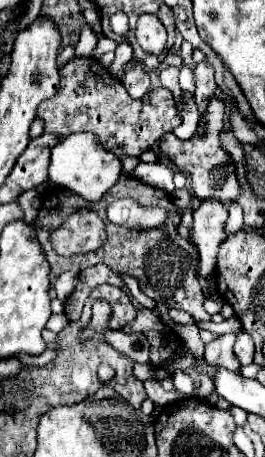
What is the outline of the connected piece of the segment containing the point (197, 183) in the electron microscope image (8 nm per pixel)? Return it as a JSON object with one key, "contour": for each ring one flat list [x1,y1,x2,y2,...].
{"contour":[[213,98,209,102,207,112,203,114,203,118,205,118,205,132,207,132,203,138,199,138,199,134,195,134,187,142,179,140,175,134,165,134,161,138,161,152,163,152,163,156,167,156,185,176,191,178,193,194,199,200,217,198,219,202,233,202,241,194,241,186,237,182,235,168,233,168,229,156,225,154,225,150,219,144,219,132,223,130,223,110,225,110,225,104,221,100]]}

